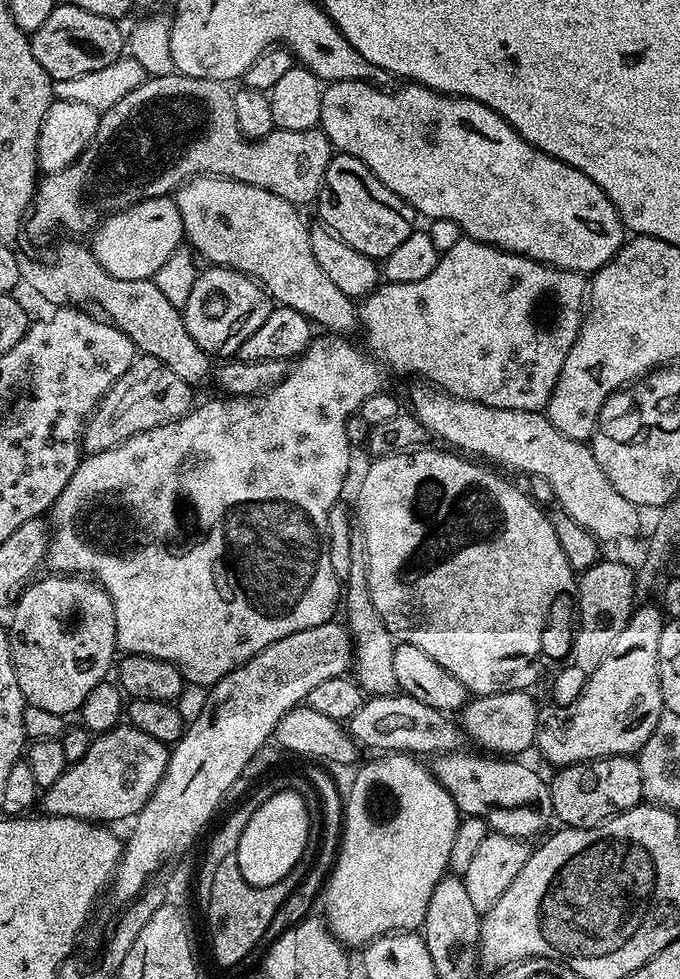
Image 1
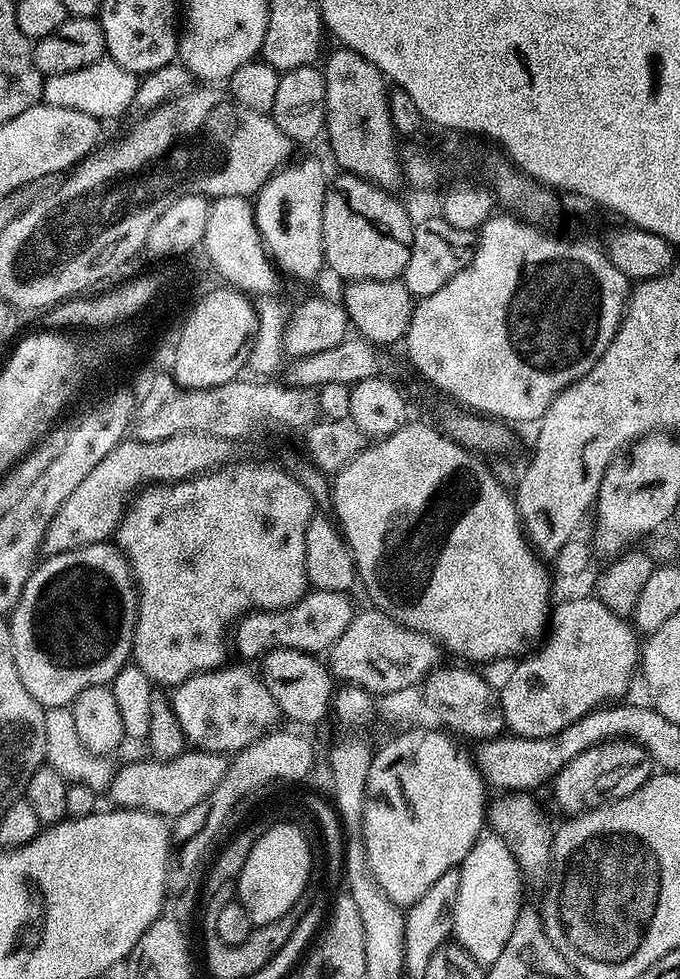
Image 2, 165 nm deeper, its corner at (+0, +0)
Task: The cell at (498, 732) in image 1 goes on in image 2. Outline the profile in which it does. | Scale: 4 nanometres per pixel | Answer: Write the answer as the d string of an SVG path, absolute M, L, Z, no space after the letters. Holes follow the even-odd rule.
M592 596L577 601L557 603L550 612L550 627L543 637L540 649L533 656L525 655L517 663L504 688L499 689L498 699L504 706L504 722L509 733L526 739L542 739L557 735L571 723L586 714L613 702L625 699L632 671L637 671L642 660L642 644L638 633L625 617L614 614Z

